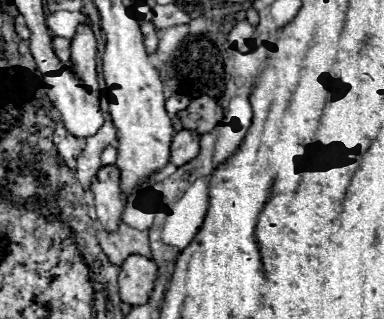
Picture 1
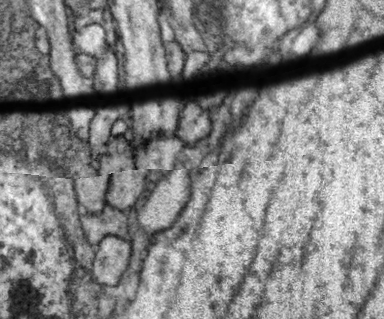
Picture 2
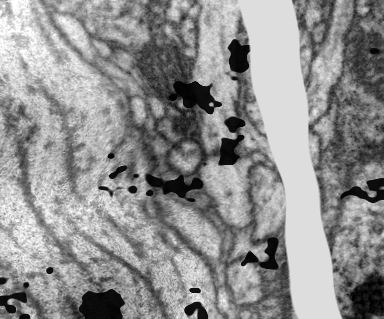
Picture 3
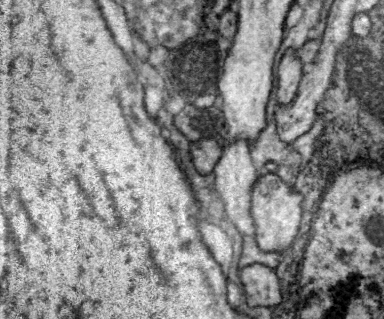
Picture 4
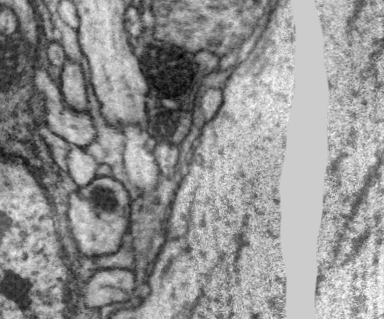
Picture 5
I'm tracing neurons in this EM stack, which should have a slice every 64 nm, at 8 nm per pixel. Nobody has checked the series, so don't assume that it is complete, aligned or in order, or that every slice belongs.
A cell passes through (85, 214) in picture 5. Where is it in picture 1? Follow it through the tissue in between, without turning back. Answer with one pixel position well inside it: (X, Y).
(109, 202)

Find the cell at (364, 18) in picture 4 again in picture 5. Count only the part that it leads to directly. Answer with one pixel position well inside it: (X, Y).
(6, 22)

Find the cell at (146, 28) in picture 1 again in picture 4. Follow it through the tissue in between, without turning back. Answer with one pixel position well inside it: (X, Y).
(228, 27)

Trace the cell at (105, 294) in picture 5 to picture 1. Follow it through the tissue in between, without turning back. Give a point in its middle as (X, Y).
(136, 279)

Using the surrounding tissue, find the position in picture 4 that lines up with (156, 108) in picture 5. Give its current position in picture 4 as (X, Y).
(215, 108)

